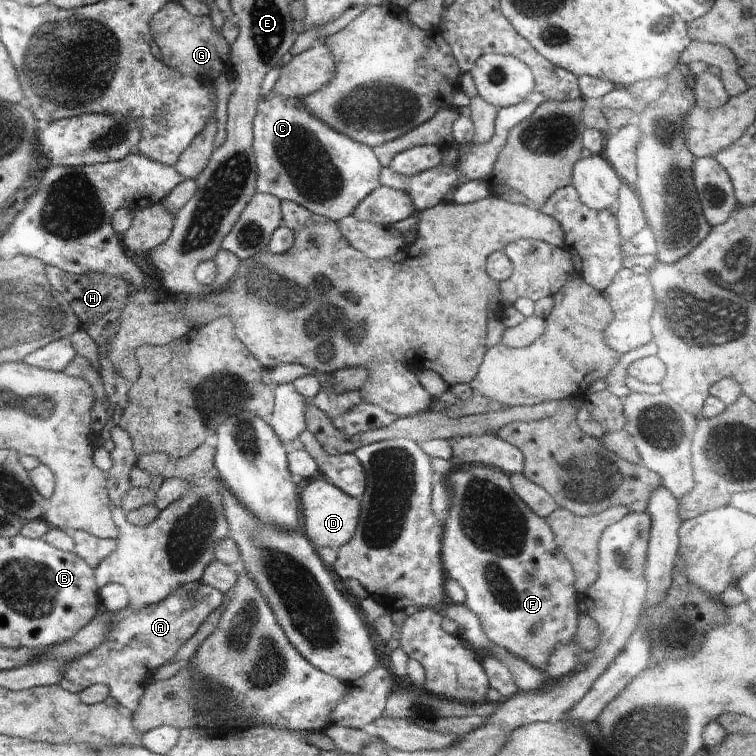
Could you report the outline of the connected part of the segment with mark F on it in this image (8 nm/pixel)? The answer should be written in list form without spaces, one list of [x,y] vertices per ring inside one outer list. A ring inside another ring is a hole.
[[[476,465],[469,466],[460,469],[456,469],[458,472],[449,472],[445,475],[452,486],[452,506],[450,506],[450,516],[444,524],[444,538],[442,538],[442,564],[444,568],[448,570],[448,576],[452,576],[452,580],[456,580],[465,594],[465,605],[478,617],[480,624],[482,625],[482,630],[486,633],[486,636],[492,640],[496,646],[500,648],[505,648],[508,652],[513,655],[524,659],[528,664],[535,666],[536,668],[544,671],[544,664],[550,656],[550,652],[556,648],[556,644],[564,644],[564,642],[570,642],[574,638],[577,626],[578,626],[578,600],[576,600],[576,587],[574,570],[570,560],[558,550],[556,542],[554,542],[554,534],[552,530],[548,528],[548,524],[538,518],[536,514],[532,514],[528,510],[528,506],[520,500],[520,497],[514,488],[512,488],[512,483],[510,482],[510,477],[499,469],[495,469],[489,466]]]

